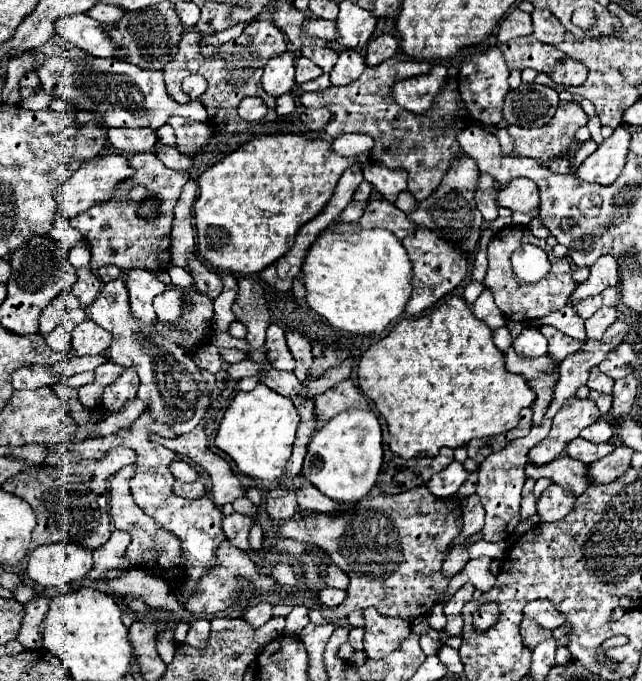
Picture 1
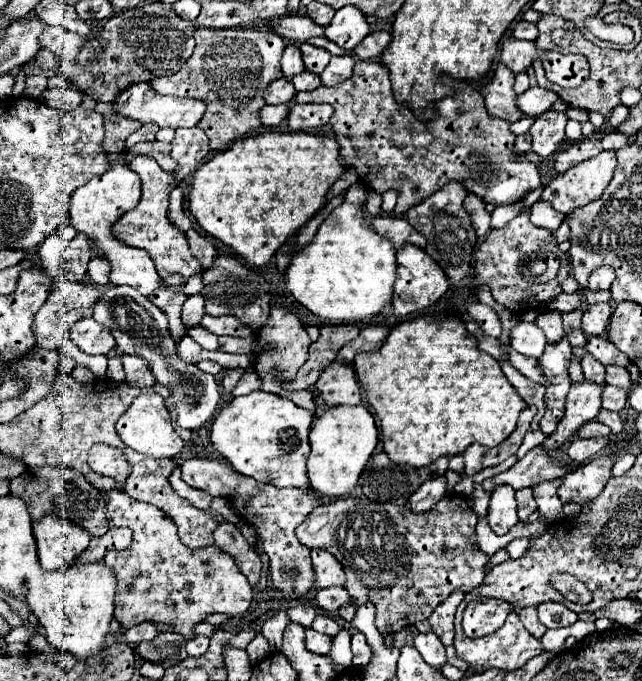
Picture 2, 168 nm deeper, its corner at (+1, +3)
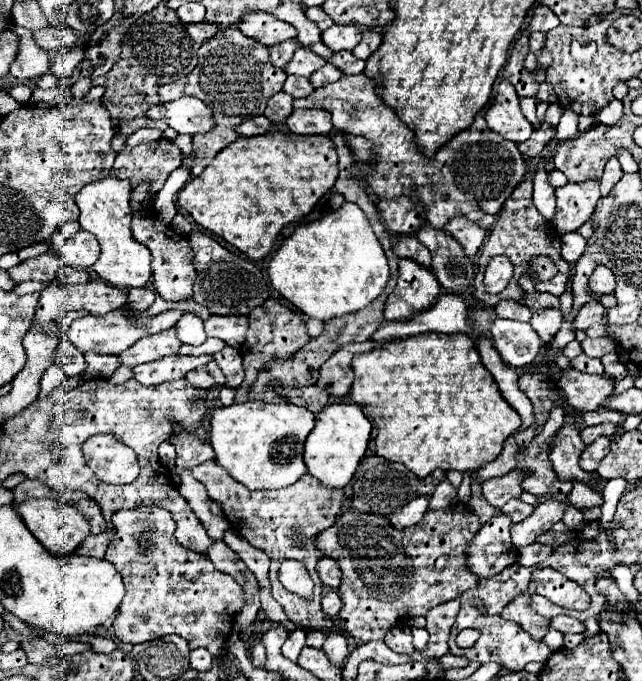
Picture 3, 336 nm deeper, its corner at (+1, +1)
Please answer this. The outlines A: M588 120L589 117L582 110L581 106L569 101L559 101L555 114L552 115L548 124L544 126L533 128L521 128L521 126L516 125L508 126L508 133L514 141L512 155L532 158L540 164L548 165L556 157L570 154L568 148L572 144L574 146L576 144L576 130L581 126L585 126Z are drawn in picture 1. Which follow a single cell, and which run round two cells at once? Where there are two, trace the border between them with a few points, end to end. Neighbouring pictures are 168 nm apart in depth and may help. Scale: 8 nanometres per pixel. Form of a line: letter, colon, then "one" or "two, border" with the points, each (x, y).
A: one

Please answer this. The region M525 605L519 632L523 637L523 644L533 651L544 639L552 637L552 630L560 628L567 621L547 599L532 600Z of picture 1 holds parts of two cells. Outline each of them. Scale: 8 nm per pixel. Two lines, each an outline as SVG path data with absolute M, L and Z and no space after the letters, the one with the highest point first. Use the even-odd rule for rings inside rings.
M547 599L532 600L525 605L524 617L536 620L546 630L556 630L567 622L566 617Z
M524 617L519 629L520 635L523 637L523 644L532 651L536 648L536 645L543 642L544 639L552 637L551 631L544 629L544 627L538 625L536 620L528 617Z

